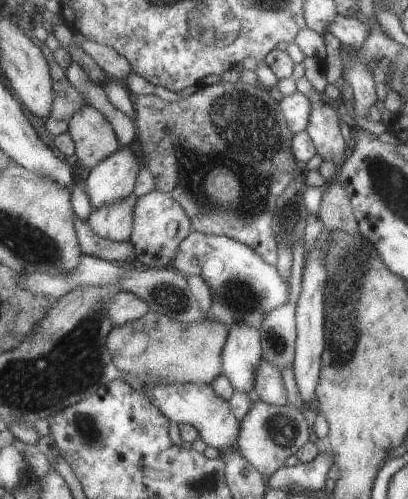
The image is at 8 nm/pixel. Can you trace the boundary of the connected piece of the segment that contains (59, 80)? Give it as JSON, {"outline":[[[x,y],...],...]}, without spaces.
{"outline":[[[41,42],[38,48],[44,52],[46,60],[49,60],[52,66],[53,91],[57,94],[52,117],[69,123],[89,102],[85,94],[68,78],[67,72],[56,62],[55,56],[45,43]]]}

